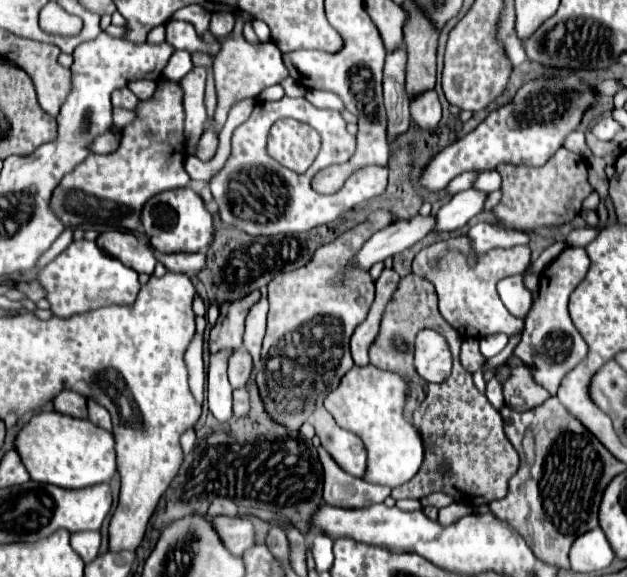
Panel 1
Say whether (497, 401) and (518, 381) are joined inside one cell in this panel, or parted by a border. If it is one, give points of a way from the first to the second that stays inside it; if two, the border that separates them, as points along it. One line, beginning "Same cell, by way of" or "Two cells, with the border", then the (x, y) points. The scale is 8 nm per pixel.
Two cells, with the border (505, 406), (502, 387), (505, 378), (509, 376), (509, 366), (507, 366), (506, 363)

